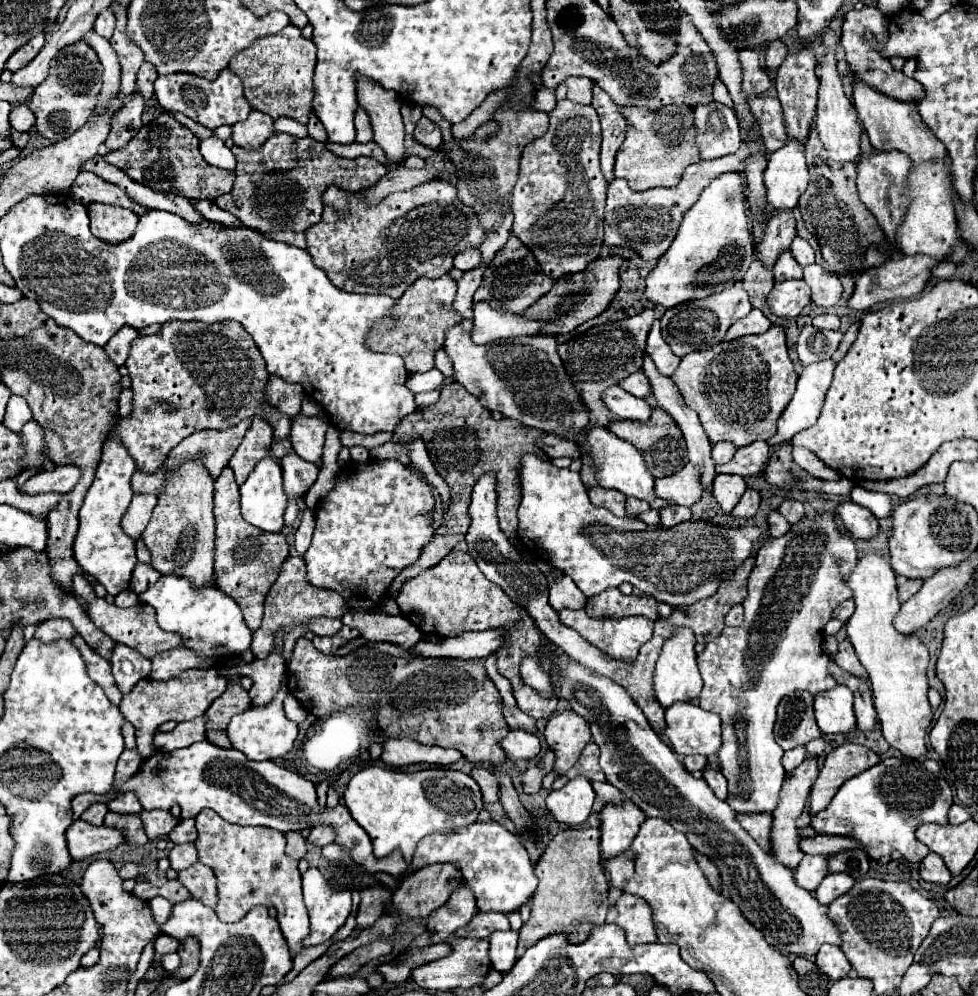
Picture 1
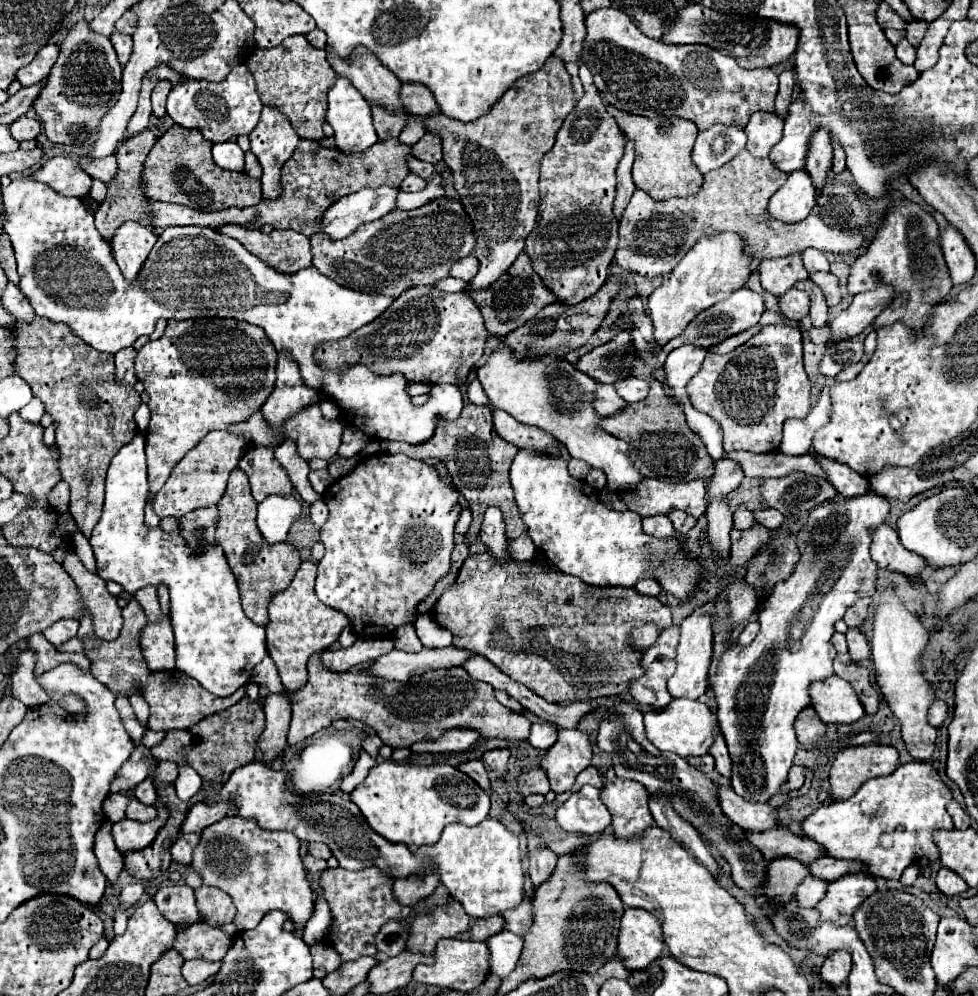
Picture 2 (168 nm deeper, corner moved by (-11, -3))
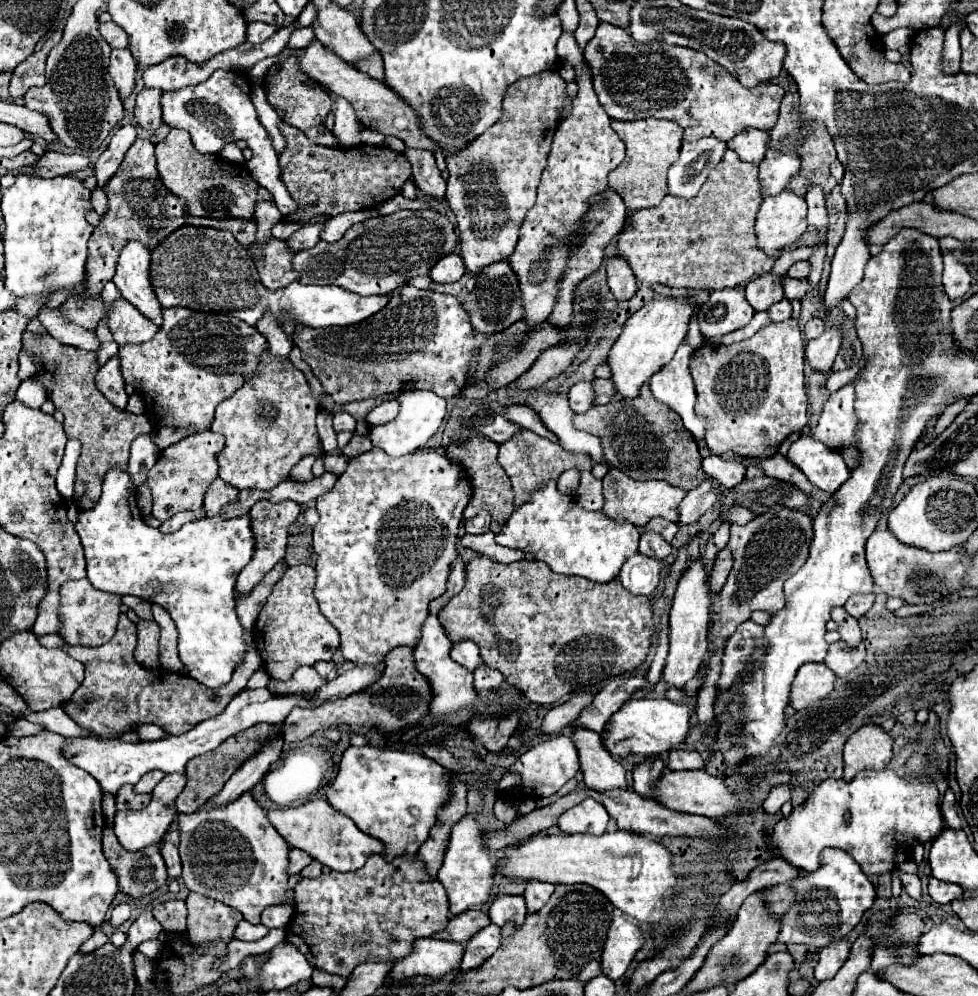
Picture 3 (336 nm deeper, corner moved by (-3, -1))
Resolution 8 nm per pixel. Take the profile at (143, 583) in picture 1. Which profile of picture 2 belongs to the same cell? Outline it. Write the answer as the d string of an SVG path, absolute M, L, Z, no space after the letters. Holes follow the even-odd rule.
M146 586L142 590L138 590L134 594L134 598L138 600L138 604L142 606L148 622L156 622L160 620L160 604L158 604L158 596L156 596L156 586Z

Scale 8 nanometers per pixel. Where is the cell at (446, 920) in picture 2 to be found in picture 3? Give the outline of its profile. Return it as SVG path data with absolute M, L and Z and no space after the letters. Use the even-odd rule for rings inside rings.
M372 854L366 864L360 868L360 870L352 870L352 872L328 872L328 874L322 874L320 878L302 878L296 886L294 886L294 902L296 902L296 914L292 918L292 922L288 924L286 928L286 940L292 942L306 958L308 962L314 966L314 968L320 968L320 970L326 970L330 974L338 974L338 976L350 976L352 970L360 964L360 962L380 962L380 960L388 960L388 954L390 958L394 960L400 960L400 958L406 958L410 952L412 952L412 946L416 942L416 938L428 938L440 930L446 928L448 920L452 918L450 910L448 910L448 896L444 892L444 888L440 886L440 882L436 878L428 878L428 872L422 864L422 860L406 860L406 856L396 856L392 862L386 862L384 856L380 854Z

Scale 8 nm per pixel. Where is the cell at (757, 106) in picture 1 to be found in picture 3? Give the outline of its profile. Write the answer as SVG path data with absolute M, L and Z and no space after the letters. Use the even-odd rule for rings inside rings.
M748 128L736 134L730 142L728 148L732 148L742 160L746 162L756 162L760 164L764 158L764 152L770 142L770 132L768 130L758 130L758 128Z

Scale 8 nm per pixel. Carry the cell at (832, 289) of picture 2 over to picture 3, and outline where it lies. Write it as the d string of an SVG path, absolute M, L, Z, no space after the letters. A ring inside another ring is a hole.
M784 278L784 296L788 300L804 300L814 286L806 278Z

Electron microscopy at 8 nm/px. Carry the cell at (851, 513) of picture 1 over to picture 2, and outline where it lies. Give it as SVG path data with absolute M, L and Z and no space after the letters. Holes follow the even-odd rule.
M880 524L872 534L872 546L870 546L872 560L882 568L890 572L900 572L904 576L912 576L912 582L922 582L922 574L928 568L924 564L922 556L916 556L914 552L908 552L896 534L894 528L888 524Z

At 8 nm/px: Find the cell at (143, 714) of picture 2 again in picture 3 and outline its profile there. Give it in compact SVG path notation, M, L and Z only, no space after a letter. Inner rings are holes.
M140 724L136 730L138 730L138 736L142 740L156 740L156 738L164 738L166 736L166 732L162 728L154 726L154 724Z

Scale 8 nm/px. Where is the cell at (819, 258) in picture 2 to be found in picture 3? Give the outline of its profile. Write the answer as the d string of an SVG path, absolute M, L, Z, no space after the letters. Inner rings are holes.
M800 260L800 262L796 262L796 264L792 264L790 266L790 270L788 270L788 276L790 278L808 278L810 276L810 262L808 260Z

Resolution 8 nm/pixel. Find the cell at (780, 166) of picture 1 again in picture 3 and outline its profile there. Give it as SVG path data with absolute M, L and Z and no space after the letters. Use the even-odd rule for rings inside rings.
M790 188L764 198L756 214L758 246L766 254L774 254L788 242L794 242L806 228L806 200Z

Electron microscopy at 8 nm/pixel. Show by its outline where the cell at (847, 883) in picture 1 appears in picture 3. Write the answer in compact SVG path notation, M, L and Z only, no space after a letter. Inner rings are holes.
M836 848L824 850L822 866L816 872L802 874L796 882L792 882L792 888L796 890L796 902L780 920L778 942L808 944L816 948L842 940L860 922L862 914L874 904L876 898L876 888L860 866L852 860L852 856Z

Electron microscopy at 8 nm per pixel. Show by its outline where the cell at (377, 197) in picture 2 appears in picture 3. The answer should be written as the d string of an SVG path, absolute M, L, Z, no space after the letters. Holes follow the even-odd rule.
M324 218L324 220L312 220L312 222L300 226L300 228L288 238L288 242L292 242L292 248L294 248L296 252L306 250L306 248L314 248L316 242L320 240L320 232L324 230L324 224L326 224L326 218Z

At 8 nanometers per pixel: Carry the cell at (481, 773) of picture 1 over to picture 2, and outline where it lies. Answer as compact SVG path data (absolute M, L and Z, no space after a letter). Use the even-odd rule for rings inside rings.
M468 760L468 762L462 762L458 764L458 770L468 774L482 790L490 790L490 778L488 778L488 772L482 764L482 760Z

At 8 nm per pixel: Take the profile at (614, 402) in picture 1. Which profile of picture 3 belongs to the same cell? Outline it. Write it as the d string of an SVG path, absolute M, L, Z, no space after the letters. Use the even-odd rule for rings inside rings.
M578 382L568 392L568 400L574 412L590 410L594 406L594 398L596 398L596 392L594 392L592 382Z

